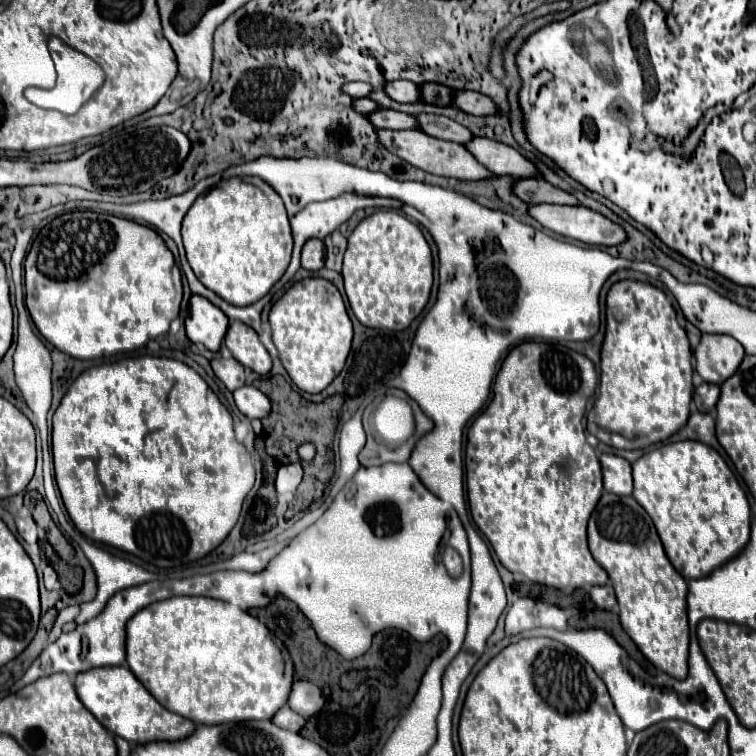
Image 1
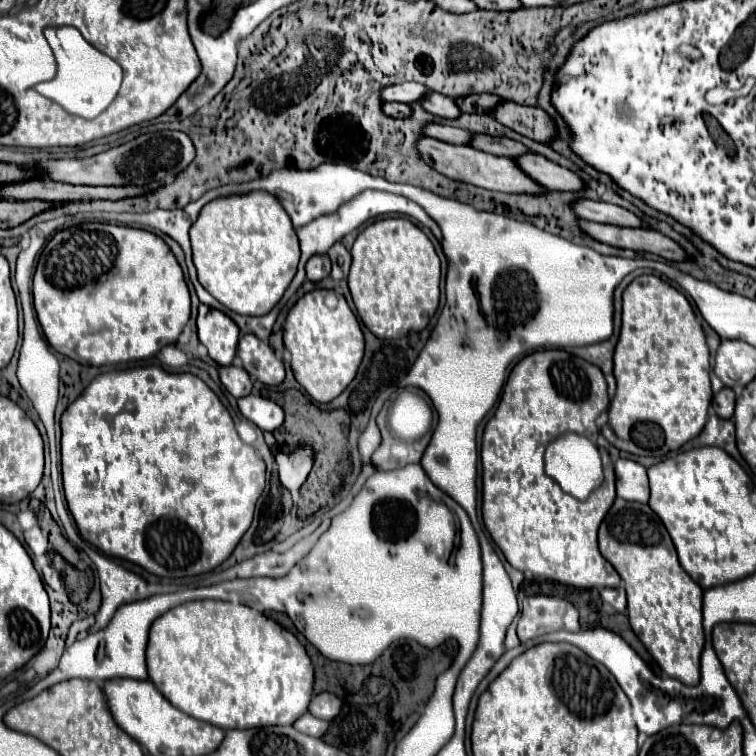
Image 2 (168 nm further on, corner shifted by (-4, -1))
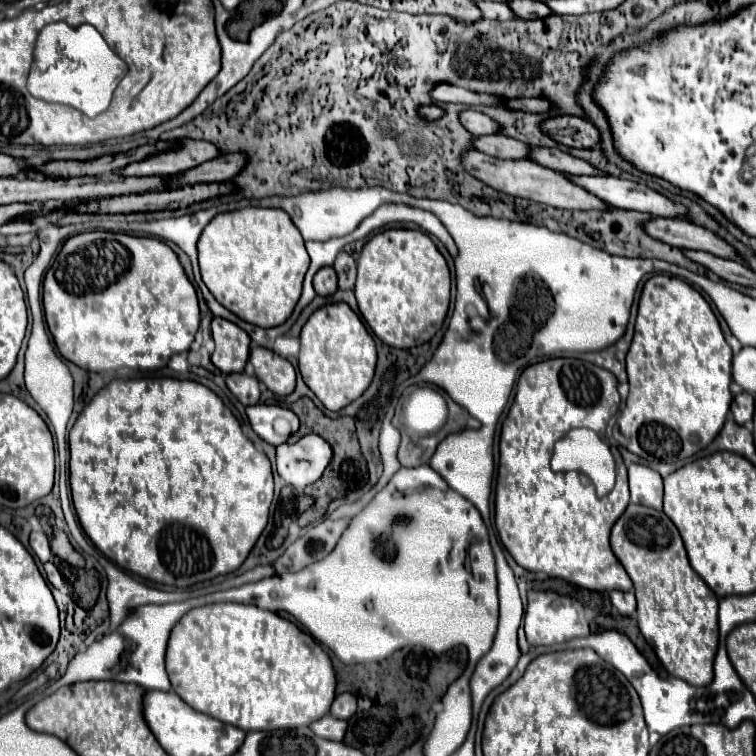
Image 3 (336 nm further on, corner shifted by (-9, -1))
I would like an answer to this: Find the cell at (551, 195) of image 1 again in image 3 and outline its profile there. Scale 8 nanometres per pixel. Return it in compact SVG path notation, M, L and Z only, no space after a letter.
M650 219L644 227L652 237L680 247L680 249L694 249L694 251L706 251L722 259L734 259L738 263L744 263L738 251L724 239L720 239L716 233L694 225L686 219Z

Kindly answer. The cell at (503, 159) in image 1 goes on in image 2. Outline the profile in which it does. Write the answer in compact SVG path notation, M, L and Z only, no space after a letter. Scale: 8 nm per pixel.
M525 153L519 157L513 157L517 167L525 171L529 177L537 181L537 185L545 189L557 189L557 191L579 191L583 187L583 181L577 173L541 157L535 153Z

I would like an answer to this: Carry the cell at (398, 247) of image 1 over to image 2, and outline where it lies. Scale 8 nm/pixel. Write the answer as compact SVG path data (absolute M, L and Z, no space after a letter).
M405 217L379 219L367 225L355 239L351 247L351 271L349 271L349 291L355 303L355 309L369 331L381 339L399 339L409 331L421 331L427 327L439 305L439 279L441 279L441 261L433 249L429 237Z

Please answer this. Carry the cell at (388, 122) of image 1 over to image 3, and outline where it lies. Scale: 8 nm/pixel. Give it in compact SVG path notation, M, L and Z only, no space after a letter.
M486 135L486 137L476 137L474 147L490 157L498 159L530 159L532 145L526 145L518 139L506 137L506 135Z

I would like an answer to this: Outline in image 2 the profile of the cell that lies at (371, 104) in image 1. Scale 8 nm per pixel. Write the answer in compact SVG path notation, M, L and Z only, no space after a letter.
M383 103L383 113L389 117L407 117L411 113L411 107L401 103Z

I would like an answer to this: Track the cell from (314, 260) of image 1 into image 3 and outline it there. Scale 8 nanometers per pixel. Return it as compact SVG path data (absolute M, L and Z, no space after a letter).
M322 267L316 275L314 275L314 289L318 295L328 297L338 289L336 283L336 271L332 267Z

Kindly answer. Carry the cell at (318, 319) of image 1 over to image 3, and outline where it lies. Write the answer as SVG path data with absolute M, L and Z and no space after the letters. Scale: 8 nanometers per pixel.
M334 303L314 311L308 323L302 327L300 343L298 367L302 379L326 409L340 411L370 387L378 359L376 345L364 323L346 303Z

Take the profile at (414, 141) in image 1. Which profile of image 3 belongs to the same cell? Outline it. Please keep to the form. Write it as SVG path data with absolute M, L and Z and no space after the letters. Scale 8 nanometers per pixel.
M470 151L464 157L464 167L466 167L468 173L478 177L486 185L490 185L490 187L494 187L502 193L514 195L514 197L530 199L530 201L544 203L544 205L550 205L550 207L556 207L556 209L578 209L578 211L590 211L590 209L606 211L606 209L610 209L610 205L606 201L600 201L600 197L590 195L586 189L576 185L570 177L566 177L566 175L554 171L554 169L542 167L536 161L526 161L526 159L522 159L522 161L514 161L514 159L500 161L496 157L484 155L480 151Z

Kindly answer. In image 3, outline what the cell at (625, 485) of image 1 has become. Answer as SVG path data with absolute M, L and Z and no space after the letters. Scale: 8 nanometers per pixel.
M630 465L628 467L628 479L630 479L630 495L632 503L646 505L652 509L662 509L662 477L650 467L644 465Z

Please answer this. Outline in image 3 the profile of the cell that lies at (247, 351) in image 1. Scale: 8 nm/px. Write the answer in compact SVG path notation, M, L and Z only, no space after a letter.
M256 347L250 353L258 381L262 381L274 395L290 395L296 387L296 371L292 363L270 349Z

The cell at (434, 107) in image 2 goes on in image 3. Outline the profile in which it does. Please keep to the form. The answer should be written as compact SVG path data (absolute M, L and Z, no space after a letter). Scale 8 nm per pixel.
M462 111L460 113L460 121L466 129L470 129L472 135L498 135L502 133L502 125L496 125L488 115L480 113L480 111Z

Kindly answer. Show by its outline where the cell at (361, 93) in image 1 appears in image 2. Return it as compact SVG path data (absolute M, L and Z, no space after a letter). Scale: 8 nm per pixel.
M401 83L401 85L389 85L389 87L381 89L381 99L383 101L399 101L399 103L411 105L411 103L419 101L427 93L429 93L429 89L425 85Z

